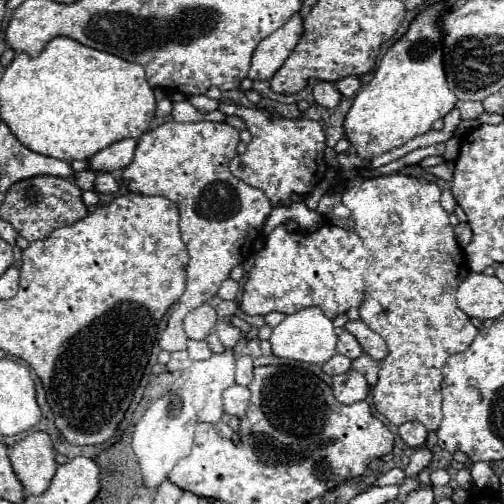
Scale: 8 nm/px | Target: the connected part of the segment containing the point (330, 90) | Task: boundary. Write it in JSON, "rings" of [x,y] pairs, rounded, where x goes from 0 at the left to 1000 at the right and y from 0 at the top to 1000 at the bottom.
{"rings":[[[635,161],[627,165],[623,173],[623,196],[631,208],[643,208],[643,212],[667,212],[679,196],[679,185],[667,177],[663,165],[647,165],[647,161]]]}

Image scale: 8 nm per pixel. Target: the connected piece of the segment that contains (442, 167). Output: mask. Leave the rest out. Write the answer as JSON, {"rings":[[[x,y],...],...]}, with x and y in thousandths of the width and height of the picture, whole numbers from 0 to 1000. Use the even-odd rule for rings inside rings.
{"rings":[[[873,323],[865,331],[853,331],[849,343],[881,355],[881,359],[893,359],[897,355],[897,343],[901,343],[901,323]]]}

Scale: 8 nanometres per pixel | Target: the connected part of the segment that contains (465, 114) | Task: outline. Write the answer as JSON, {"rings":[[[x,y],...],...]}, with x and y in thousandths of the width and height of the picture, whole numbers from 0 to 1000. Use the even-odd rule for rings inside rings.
{"rings":[[[921,200],[921,204],[909,204],[909,216],[913,216],[917,236],[948,236],[960,224],[960,212],[956,212],[952,200]]]}

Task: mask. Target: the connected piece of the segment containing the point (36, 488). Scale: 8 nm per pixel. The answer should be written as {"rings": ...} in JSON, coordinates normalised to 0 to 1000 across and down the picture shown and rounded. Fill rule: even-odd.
{"rings":[[[67,855],[16,891],[20,919],[56,982],[83,982],[111,938],[107,887],[95,859]]]}

